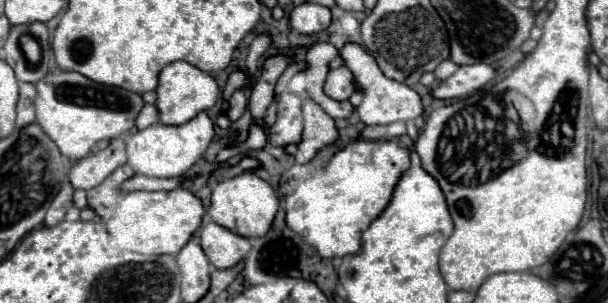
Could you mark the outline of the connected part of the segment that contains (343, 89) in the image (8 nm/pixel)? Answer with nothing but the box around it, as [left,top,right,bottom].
[324,66,354,100]

